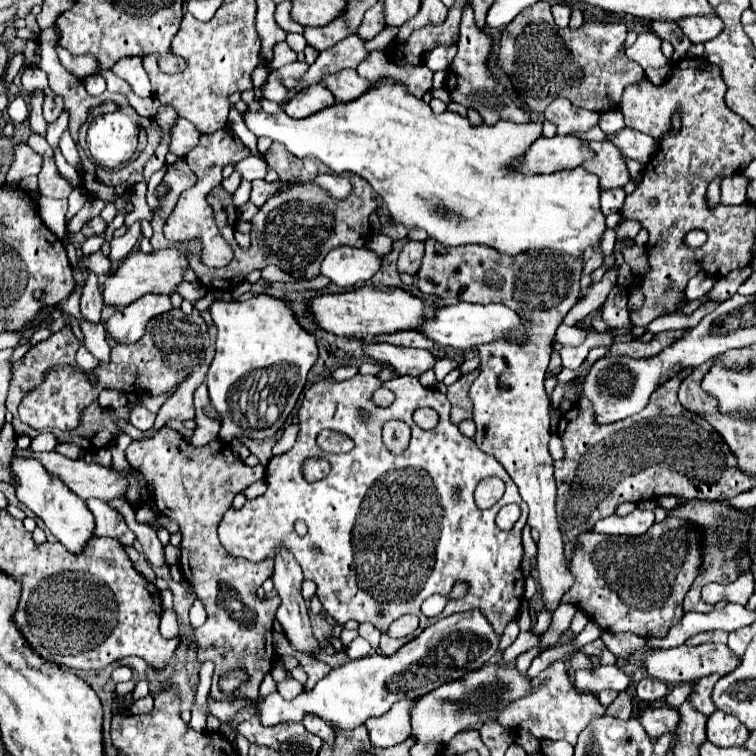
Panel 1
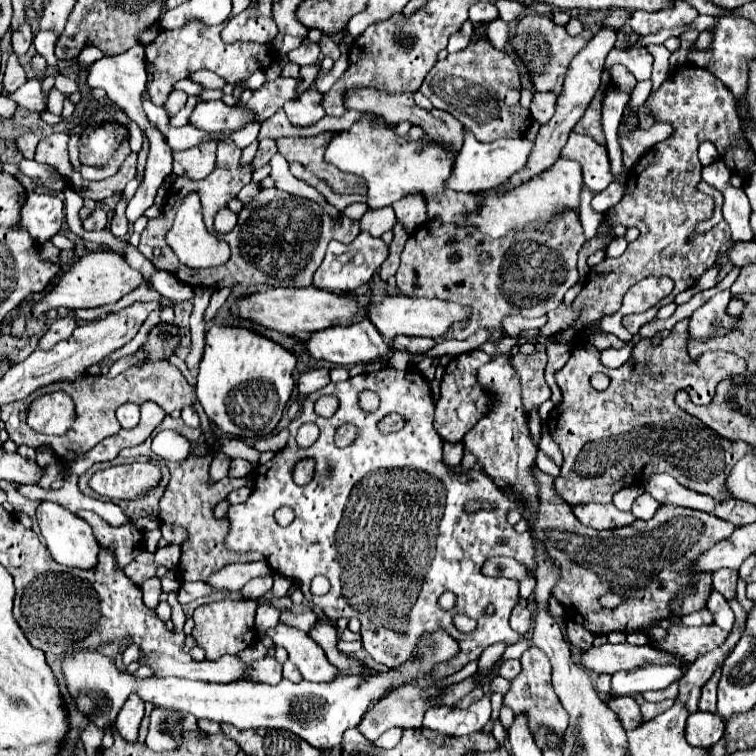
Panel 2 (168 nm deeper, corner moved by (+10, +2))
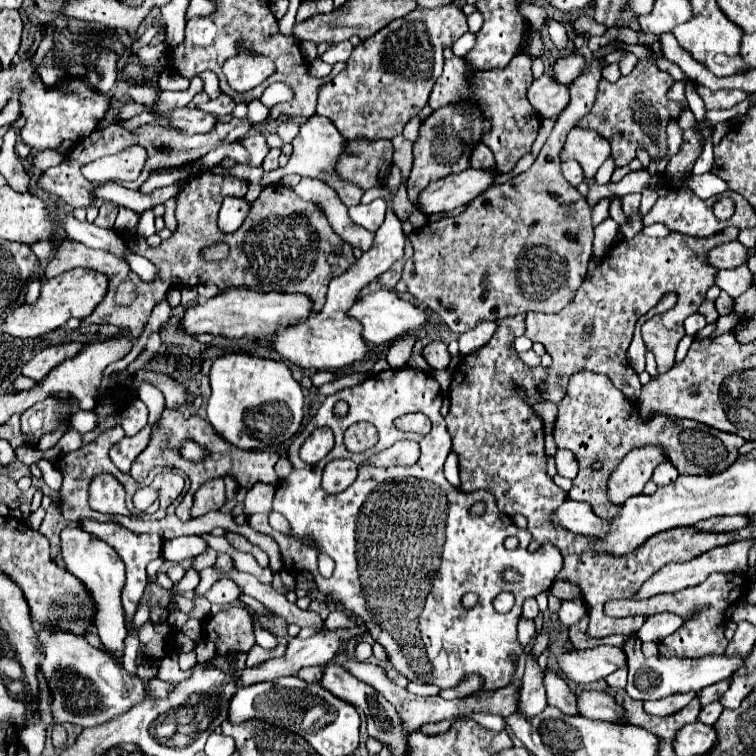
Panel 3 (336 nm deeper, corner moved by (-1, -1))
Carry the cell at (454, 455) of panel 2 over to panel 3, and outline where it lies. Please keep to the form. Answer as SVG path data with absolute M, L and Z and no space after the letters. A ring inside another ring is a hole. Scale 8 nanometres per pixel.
M450 453L446 457L446 463L444 463L444 475L448 479L450 485L458 487L460 485L460 479L458 479L458 459L456 459L456 453Z

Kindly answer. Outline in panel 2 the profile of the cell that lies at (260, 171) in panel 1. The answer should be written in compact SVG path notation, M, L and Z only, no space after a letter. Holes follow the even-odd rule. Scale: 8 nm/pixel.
M275 154L275 156L271 158L271 174L269 174L269 176L271 176L271 180L275 182L275 186L277 186L279 190L285 190L285 192L289 192L289 194L297 194L297 196L301 196L301 198L311 198L311 200L319 202L331 216L339 216L339 212L337 212L331 204L327 204L327 200L325 200L313 186L305 184L303 180L295 178L295 176L291 174L289 164L287 164L287 160L285 160L281 154Z

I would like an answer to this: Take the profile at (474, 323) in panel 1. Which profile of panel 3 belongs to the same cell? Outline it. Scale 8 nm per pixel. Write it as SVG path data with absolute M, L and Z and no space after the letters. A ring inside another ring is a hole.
M380 289L376 293L370 293L366 297L360 297L348 311L348 317L360 321L362 325L362 339L370 345L380 345L380 343L390 343L394 339L400 339L406 333L412 331L422 331L428 327L426 313L422 307L414 307L412 303L400 299L394 291Z

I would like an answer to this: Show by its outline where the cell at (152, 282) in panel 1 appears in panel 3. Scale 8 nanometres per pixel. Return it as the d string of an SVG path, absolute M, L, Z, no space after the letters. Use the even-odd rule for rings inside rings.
M78 267L78 269L72 269L68 273L58 275L54 279L46 279L42 283L40 297L34 301L34 305L22 303L20 307L16 307L12 313L8 313L2 319L2 333L12 335L12 337L22 337L22 339L40 337L48 331L62 327L70 317L84 319L100 303L106 289L108 289L108 277L100 275L98 271L92 271L92 269L80 269Z

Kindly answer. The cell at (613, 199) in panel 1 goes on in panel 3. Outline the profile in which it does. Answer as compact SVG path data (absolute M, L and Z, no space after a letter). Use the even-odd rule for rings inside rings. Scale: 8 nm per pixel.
M632 193L632 195L622 197L622 209L624 209L626 219L630 223L633 223L633 230L621 230L624 238L630 240L640 233L642 227L644 227L642 215L640 215L640 195L638 193Z

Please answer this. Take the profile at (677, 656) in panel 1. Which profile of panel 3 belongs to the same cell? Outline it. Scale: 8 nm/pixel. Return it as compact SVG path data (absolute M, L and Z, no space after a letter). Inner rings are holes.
M592 647L584 651L568 651L558 657L558 671L564 679L570 679L578 685L606 679L616 669L624 667L626 655L618 647Z

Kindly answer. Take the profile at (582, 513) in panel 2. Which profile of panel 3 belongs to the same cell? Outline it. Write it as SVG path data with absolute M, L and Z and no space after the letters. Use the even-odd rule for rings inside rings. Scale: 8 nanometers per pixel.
M572 499L564 501L554 513L552 513L552 523L572 531L576 535L600 535L600 531L604 531L604 527L608 527L608 519L596 519L596 515L592 515L592 509L588 507L588 503L576 503Z

